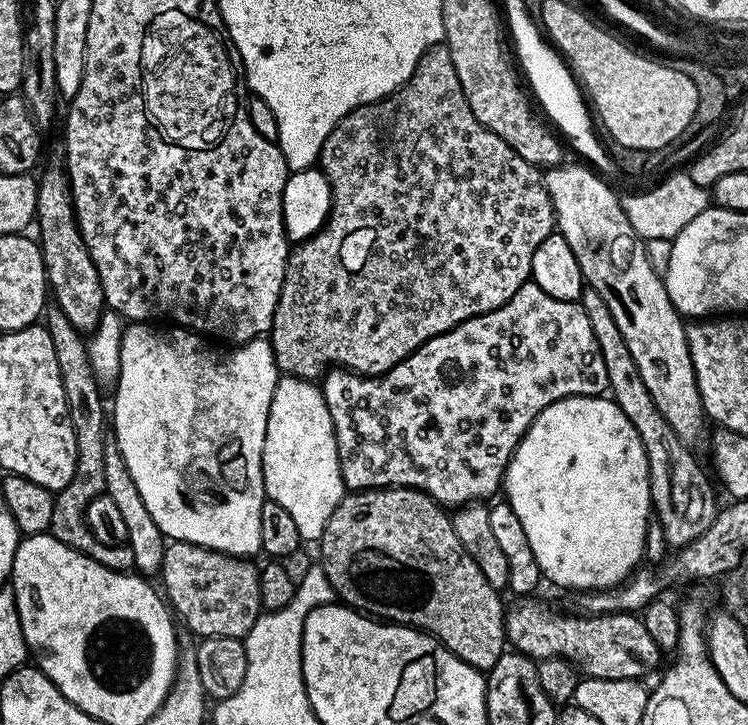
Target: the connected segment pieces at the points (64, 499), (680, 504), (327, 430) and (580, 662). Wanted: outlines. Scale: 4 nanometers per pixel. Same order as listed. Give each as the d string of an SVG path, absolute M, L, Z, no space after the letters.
M57 306L49 307L46 312L46 320L47 316L46 327L50 334L50 342L54 342L54 358L58 358L58 374L62 378L62 390L66 394L68 417L70 418L70 426L74 430L74 442L76 443L74 478L70 478L70 482L61 492L55 493L54 518L52 519L50 532L51 535L57 536L66 546L70 546L74 550L94 558L94 562L98 562L107 568L112 568L115 572L127 572L134 565L134 554L132 551L124 544L98 542L98 538L94 538L94 534L90 534L90 530L84 521L86 506L90 506L90 502L94 502L94 498L103 496L104 487L106 486L106 446L104 444L110 438L110 416L106 411L106 400L104 404L103 398L100 397L102 385L94 374L94 366L88 357L88 345L85 337L70 324L69 318L66 318L66 314Z
M585 287L578 303L584 309L586 318L590 318L590 330L594 330L602 362L606 362L611 399L616 401L622 414L630 418L630 426L634 426L642 438L642 450L646 450L648 459L654 516L660 520L665 531L667 547L672 550L684 548L694 542L698 534L706 534L706 530L710 530L710 522L714 522L718 503L712 486L692 454L693 449L680 441L670 422L666 422L658 406L654 406L654 398L650 398L650 390L646 390L646 382L642 382L642 374L638 374L638 366L626 347L626 338L622 338L622 330L618 330L618 322L614 322L606 302L602 302L601 296L592 288Z
M281 375L276 381L266 422L264 491L267 499L278 502L294 517L304 542L319 541L326 522L330 522L330 514L334 514L338 502L346 495L330 410L323 391L311 380Z
M521 599L517 608L509 607L506 612L507 643L524 656L530 656L537 662L559 656L569 664L575 664L584 676L615 680L640 680L661 667L660 648L654 638L650 638L639 615L615 612L601 616L567 616L536 599Z

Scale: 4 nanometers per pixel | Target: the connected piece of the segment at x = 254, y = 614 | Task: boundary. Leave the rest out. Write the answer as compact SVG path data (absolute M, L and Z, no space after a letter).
M171 541L164 549L162 566L158 573L164 579L163 595L170 605L171 611L184 622L187 631L196 638L210 636L245 637L254 626L254 622L262 615L260 607L260 573L253 561L238 556L228 556L225 552L215 552L190 542Z

